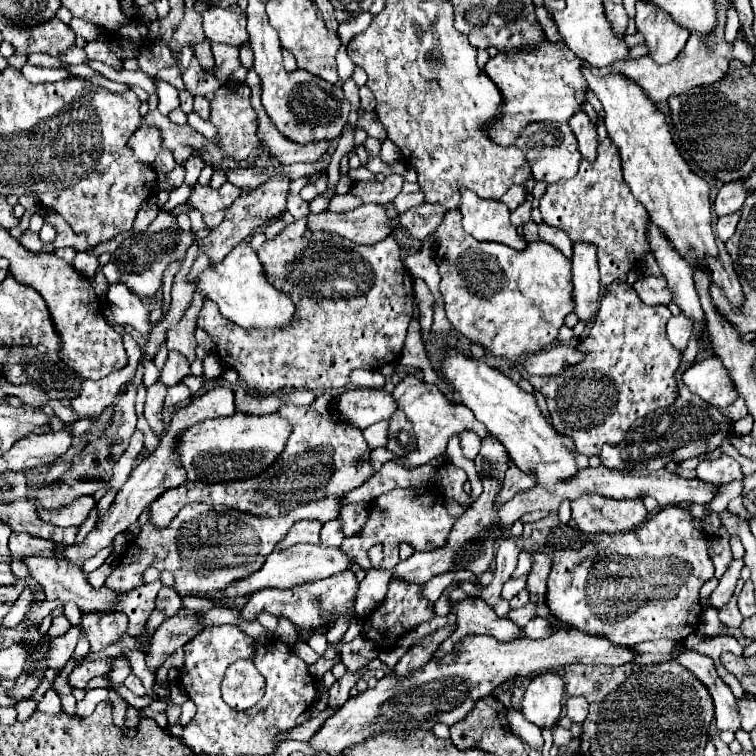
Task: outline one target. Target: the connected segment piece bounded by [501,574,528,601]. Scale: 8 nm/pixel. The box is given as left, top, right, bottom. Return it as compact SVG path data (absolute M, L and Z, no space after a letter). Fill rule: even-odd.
M528 574L522 575L519 578L509 579L502 588L501 597L504 600L510 601L519 591L526 588Z

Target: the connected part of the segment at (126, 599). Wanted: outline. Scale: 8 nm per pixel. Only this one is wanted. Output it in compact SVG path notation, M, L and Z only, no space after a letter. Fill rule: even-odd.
M22 557L22 561L26 563L34 583L38 583L44 589L44 595L48 601L64 601L64 603L72 601L82 613L126 613L128 615L128 635L134 639L142 639L142 635L146 633L144 625L156 607L156 595L162 587L160 581L140 585L138 589L132 589L128 593L116 593L108 589L106 585L100 589L94 589L88 583L88 577L82 571L82 567L72 565L72 561L50 559L50 557Z

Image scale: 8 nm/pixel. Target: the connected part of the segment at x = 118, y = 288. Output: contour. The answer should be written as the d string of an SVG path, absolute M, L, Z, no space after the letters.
M110 285L108 289L108 303L114 313L114 319L118 325L130 325L142 335L150 335L152 323L150 323L150 311L142 303L138 295L134 295L126 285Z

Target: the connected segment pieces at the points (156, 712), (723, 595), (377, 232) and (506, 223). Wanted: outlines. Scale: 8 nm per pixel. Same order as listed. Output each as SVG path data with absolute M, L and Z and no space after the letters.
M154 701L148 707L144 707L142 713L140 713L140 719L144 719L144 717L156 721L156 725L162 727L162 729L168 727L168 721L166 721L166 705L162 701Z
M732 561L732 563L728 565L726 573L724 573L722 579L720 579L720 585L718 585L716 591L712 593L712 605L714 605L716 609L720 609L724 603L730 601L730 597L732 597L732 593L734 593L734 589L736 589L736 583L738 583L738 579L740 579L742 567L744 567L744 561Z
M368 203L344 213L322 211L318 215L308 215L308 227L312 231L328 229L358 245L374 245L388 237L394 231L390 221L392 219L388 217L388 209L376 203Z
M460 187L460 213L464 231L474 239L504 243L512 249L526 247L526 241L510 223L510 211L504 203L482 199L474 191Z

